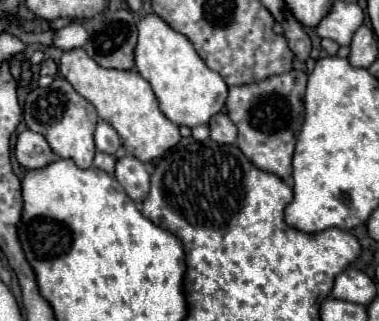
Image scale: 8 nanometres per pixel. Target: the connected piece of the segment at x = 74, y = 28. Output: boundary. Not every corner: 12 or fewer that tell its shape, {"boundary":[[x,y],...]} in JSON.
{"boundary":[[81,22],[55,30],[53,44],[61,50],[85,46]]}

